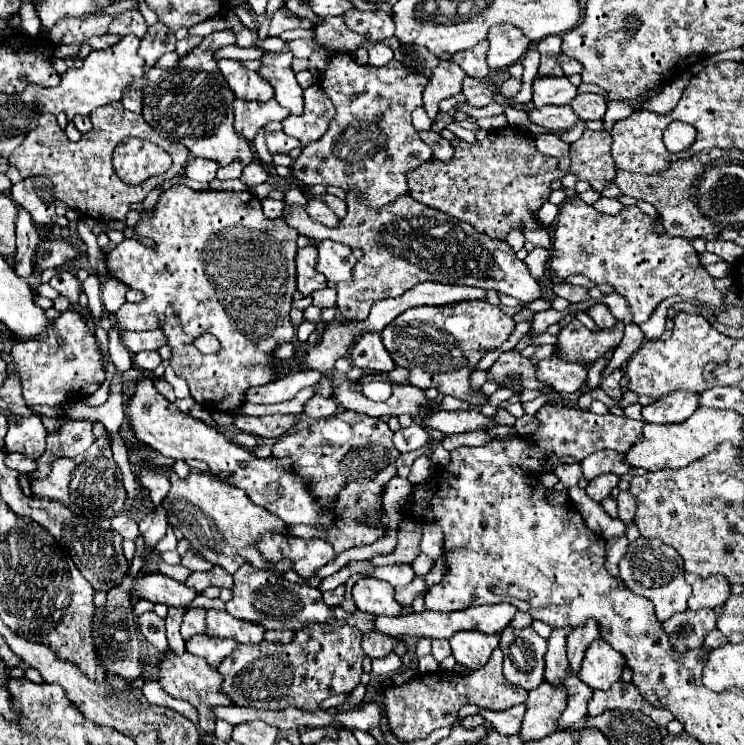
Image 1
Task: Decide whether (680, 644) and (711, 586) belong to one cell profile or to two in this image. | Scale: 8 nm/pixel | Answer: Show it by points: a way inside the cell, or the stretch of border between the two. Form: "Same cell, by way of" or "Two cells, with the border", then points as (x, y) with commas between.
Two cells, with the border (688, 609), (697, 611), (700, 609), (710, 608), (715, 611), (718, 611)

